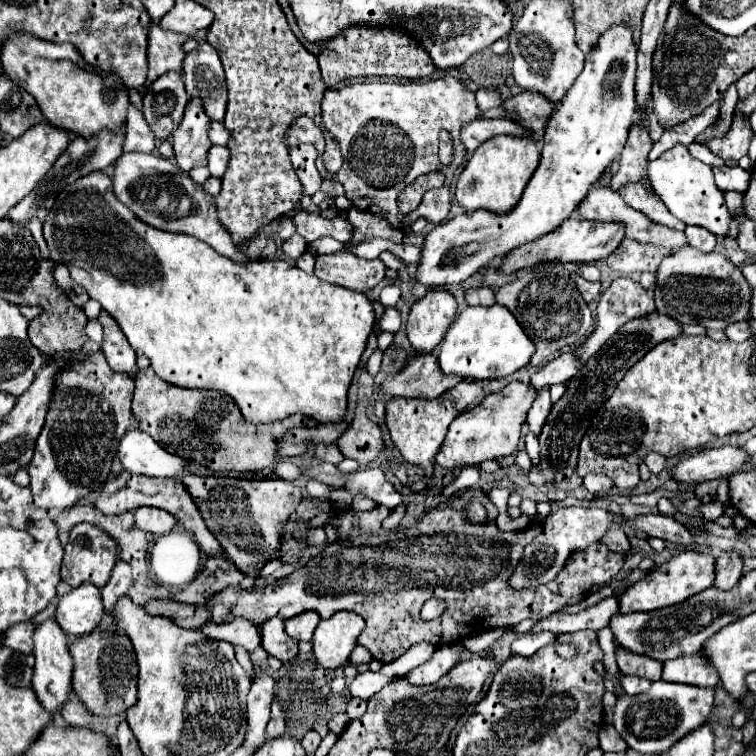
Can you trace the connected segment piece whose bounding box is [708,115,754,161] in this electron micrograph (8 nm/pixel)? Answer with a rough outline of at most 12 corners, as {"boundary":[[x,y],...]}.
{"boundary":[[734,115],[726,137],[708,143],[722,159],[746,155],[752,129]]}

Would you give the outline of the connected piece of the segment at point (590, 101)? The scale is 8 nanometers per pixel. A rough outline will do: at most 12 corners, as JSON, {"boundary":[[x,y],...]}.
{"boundary":[[612,25],[556,105],[508,215],[462,213],[414,281],[466,281],[554,231],[634,121],[632,29]]}

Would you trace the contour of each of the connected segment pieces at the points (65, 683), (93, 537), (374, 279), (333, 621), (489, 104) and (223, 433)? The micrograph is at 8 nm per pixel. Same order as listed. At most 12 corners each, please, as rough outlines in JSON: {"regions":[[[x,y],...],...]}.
{"regions":[[[54,617],[34,629],[32,689],[44,709],[68,701],[72,657]],[[90,523],[72,527],[62,561],[70,587],[108,583],[114,539]],[[318,255],[314,275],[364,293],[382,281],[380,259]],[[340,611],[322,621],[312,653],[324,669],[342,667],[364,619]],[[478,89],[480,111],[500,107],[498,89]],[[134,375],[132,413],[166,451],[260,471],[308,417],[252,425],[218,391]]]}

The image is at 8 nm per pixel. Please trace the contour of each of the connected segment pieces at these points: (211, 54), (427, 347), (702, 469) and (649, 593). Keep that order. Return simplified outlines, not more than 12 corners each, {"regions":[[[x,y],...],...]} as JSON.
{"regions":[[[202,43],[184,59],[188,97],[224,121],[228,91],[216,49]],[[444,289],[418,299],[406,331],[420,353],[434,351],[456,319]],[[738,447],[680,459],[670,477],[698,485],[740,471],[750,457]],[[682,551],[620,593],[620,613],[686,601],[714,581],[714,557]]]}

